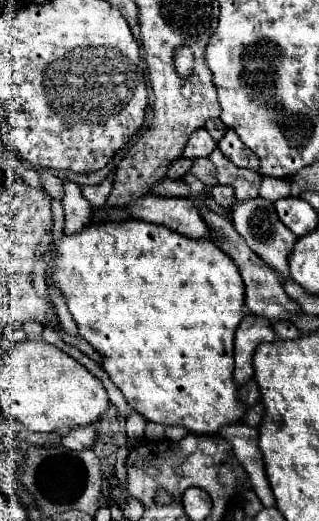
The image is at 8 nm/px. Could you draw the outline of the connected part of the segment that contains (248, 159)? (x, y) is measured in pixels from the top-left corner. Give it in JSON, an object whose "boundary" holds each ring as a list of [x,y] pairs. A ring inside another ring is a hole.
{"boundary":[[[226,129],[224,137],[218,143],[218,149],[238,167],[250,167],[250,169],[258,169],[258,157],[254,157],[254,153],[250,153],[250,149],[246,149],[246,145],[242,145],[240,137],[234,133],[234,129]]]}

